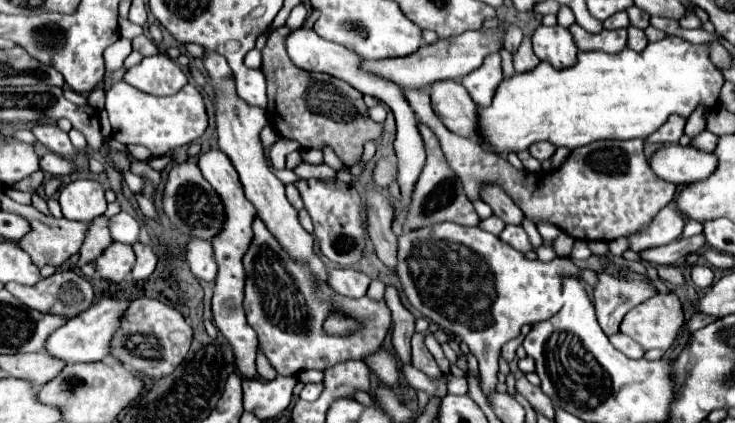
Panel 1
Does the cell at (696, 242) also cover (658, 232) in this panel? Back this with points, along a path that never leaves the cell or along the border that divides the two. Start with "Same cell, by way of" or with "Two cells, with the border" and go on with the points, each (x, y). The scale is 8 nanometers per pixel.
Two cells, with the border (638, 254), (651, 247), (668, 245), (674, 240), (682, 238)

